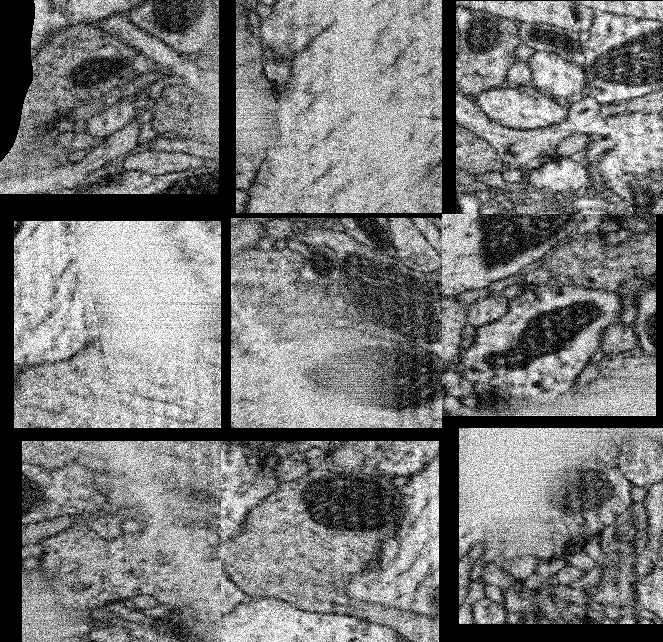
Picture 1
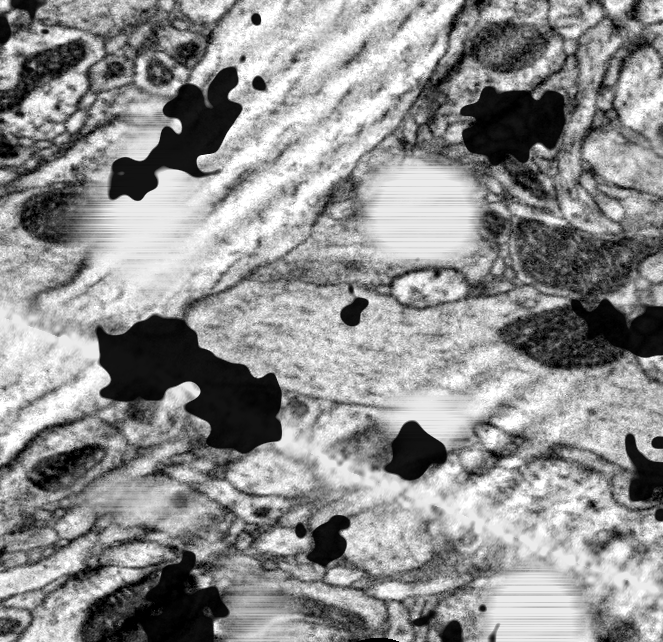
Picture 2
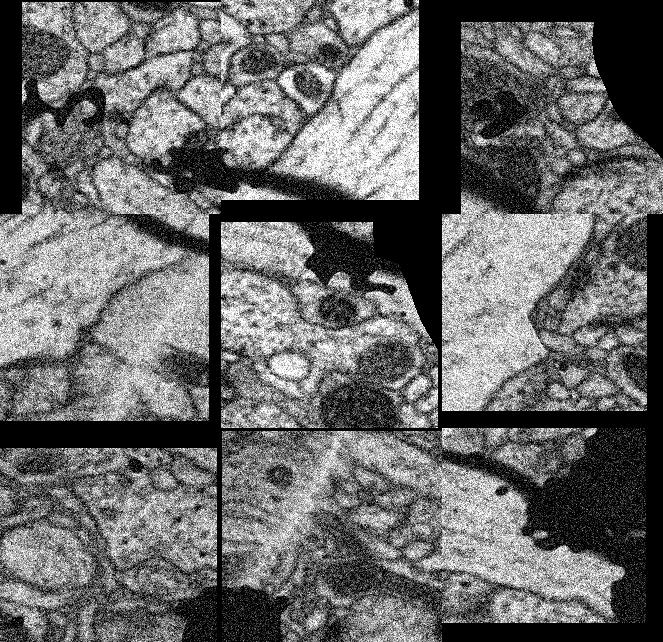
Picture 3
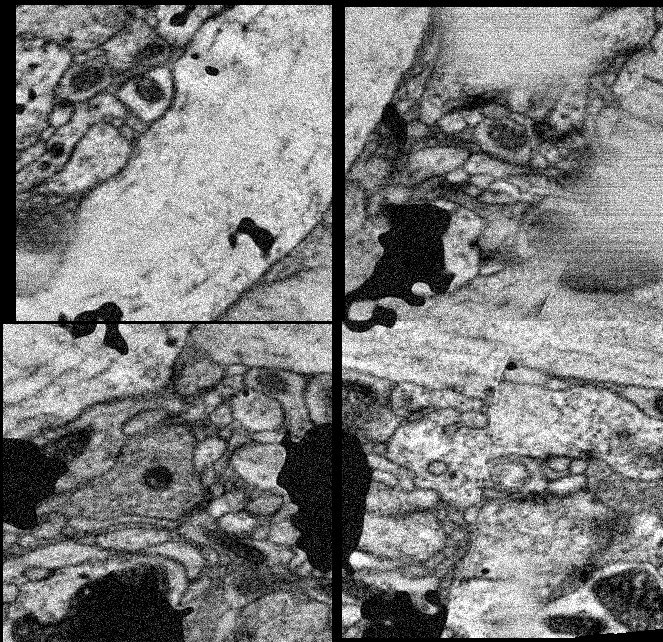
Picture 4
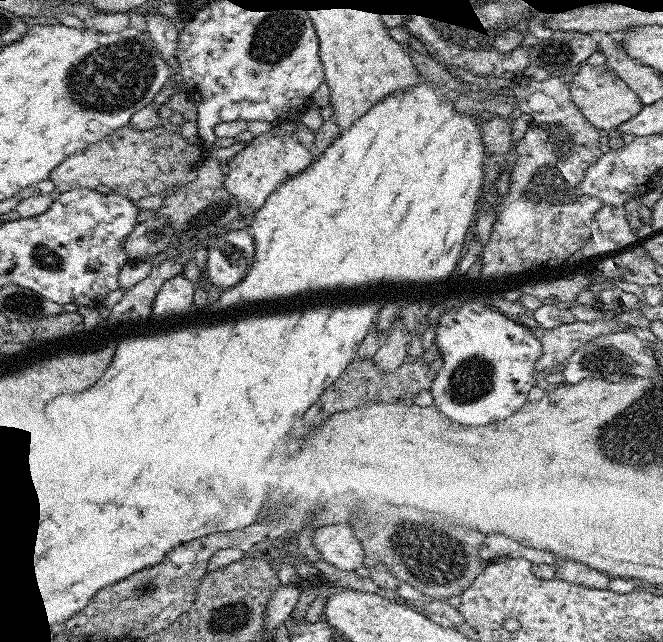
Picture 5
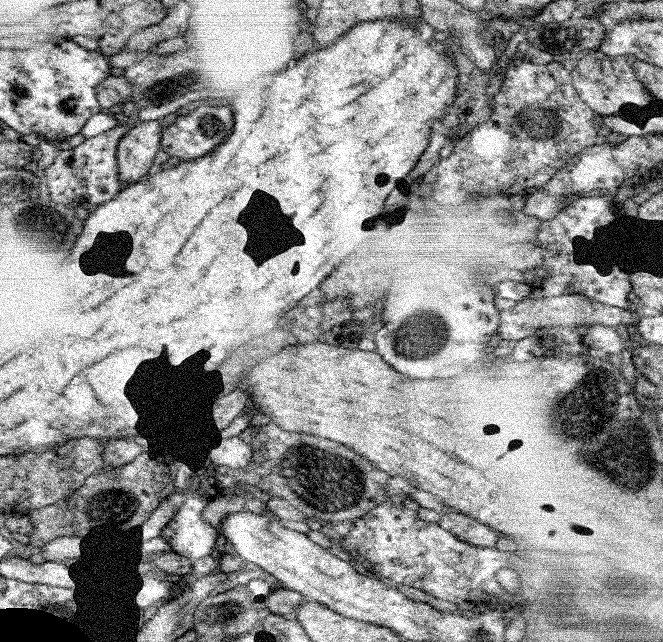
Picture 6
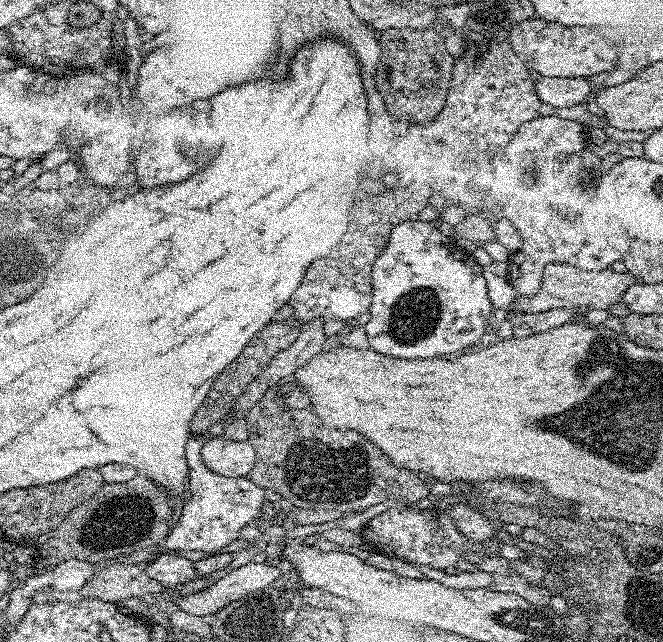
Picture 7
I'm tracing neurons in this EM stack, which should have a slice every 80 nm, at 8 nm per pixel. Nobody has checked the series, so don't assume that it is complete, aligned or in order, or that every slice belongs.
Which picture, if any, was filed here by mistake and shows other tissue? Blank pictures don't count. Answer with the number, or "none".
none

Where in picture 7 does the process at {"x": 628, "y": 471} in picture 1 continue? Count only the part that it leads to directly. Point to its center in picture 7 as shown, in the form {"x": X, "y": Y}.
{"x": 552, "y": 50}

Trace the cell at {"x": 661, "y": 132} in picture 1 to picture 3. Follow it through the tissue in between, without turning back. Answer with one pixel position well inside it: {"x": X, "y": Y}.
{"x": 49, "y": 558}

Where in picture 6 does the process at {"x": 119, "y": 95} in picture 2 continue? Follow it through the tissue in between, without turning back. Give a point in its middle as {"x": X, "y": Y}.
{"x": 86, "y": 175}

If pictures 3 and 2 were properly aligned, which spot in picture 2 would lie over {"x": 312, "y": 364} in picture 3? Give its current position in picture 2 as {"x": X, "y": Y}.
{"x": 635, "y": 542}

